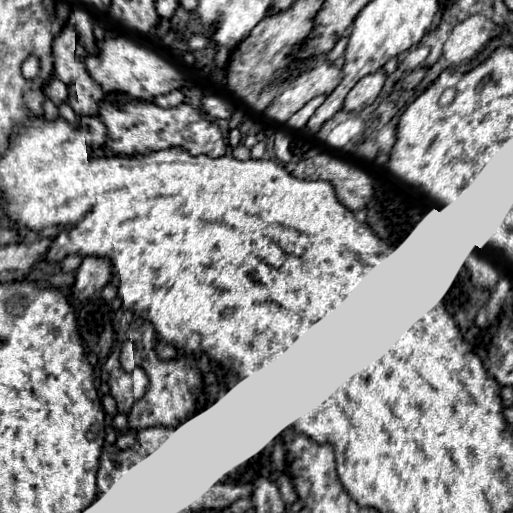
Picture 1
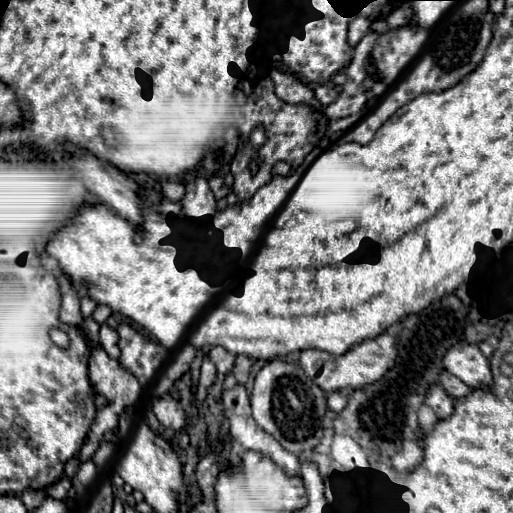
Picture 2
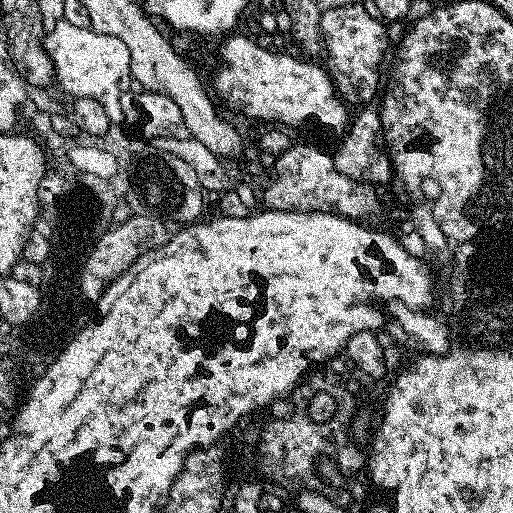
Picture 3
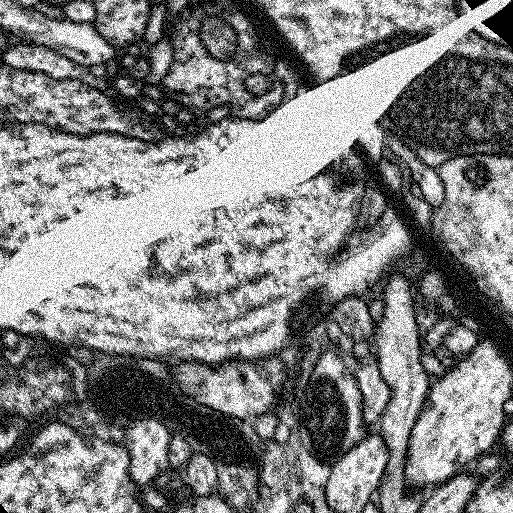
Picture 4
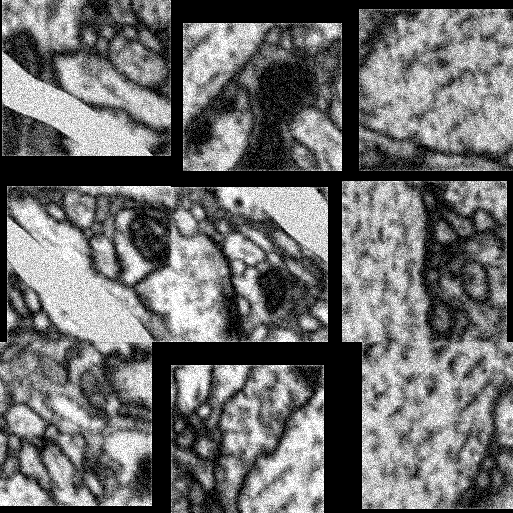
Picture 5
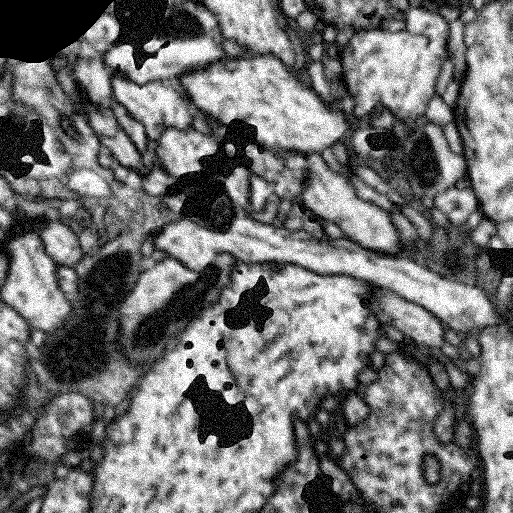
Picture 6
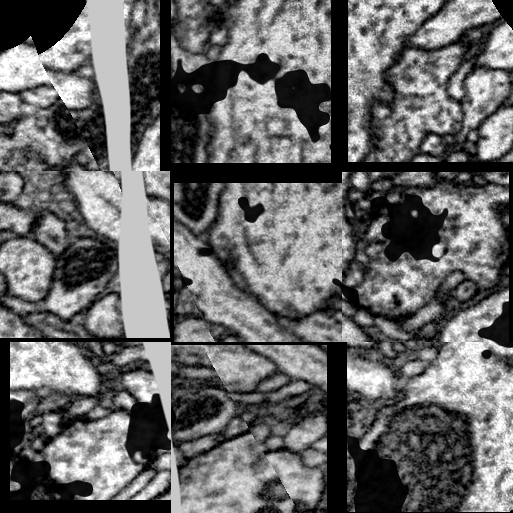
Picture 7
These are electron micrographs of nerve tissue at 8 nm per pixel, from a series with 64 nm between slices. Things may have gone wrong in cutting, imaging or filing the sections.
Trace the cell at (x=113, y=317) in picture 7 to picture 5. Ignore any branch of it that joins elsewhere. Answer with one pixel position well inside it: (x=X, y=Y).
(x=103, y=253)

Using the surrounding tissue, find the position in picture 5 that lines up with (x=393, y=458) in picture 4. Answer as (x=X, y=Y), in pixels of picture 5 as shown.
(x=142, y=316)

